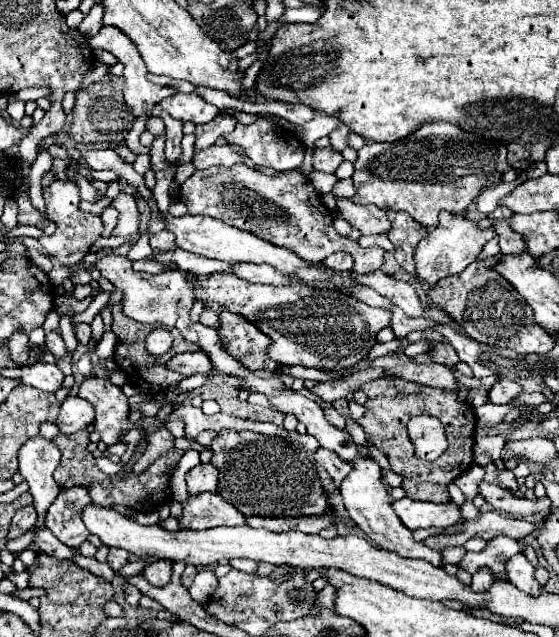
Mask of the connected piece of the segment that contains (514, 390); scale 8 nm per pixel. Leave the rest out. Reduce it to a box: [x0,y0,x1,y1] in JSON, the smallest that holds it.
[489,378,523,404]

